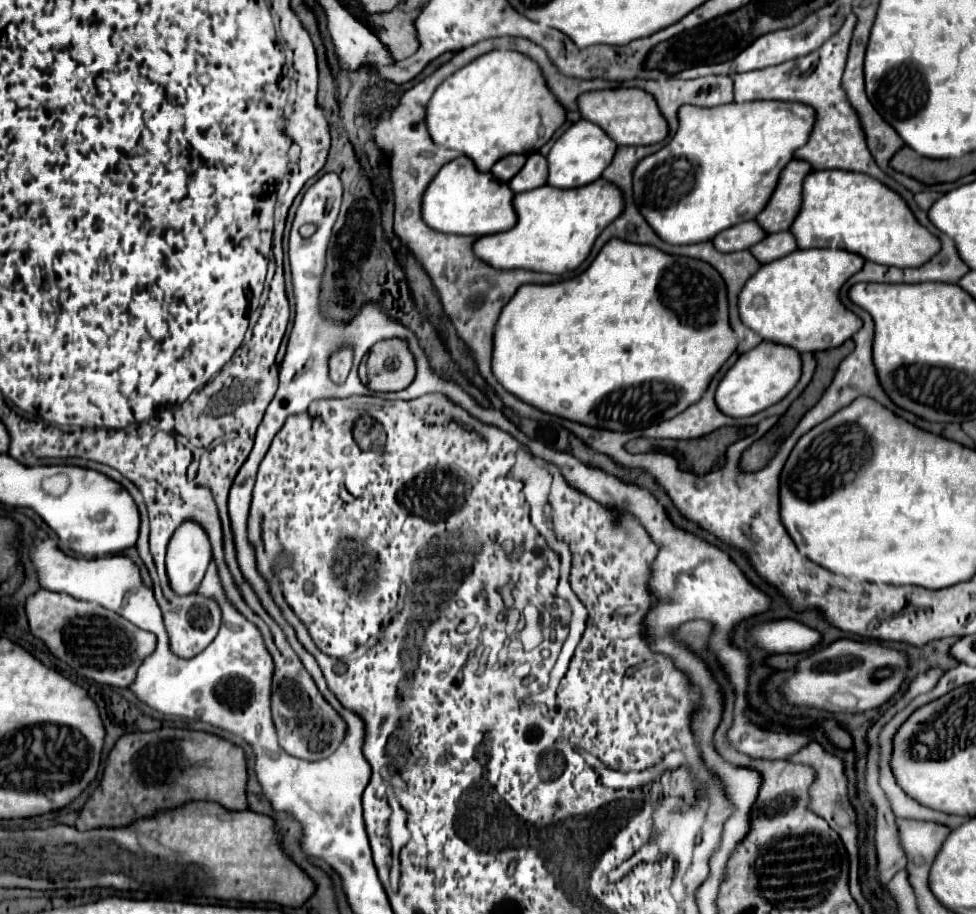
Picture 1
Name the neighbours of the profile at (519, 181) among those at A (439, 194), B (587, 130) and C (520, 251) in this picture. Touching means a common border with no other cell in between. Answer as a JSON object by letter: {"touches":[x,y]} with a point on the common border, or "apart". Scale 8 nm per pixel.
{"A":{"touches":[510,188]},"B":{"touches":[547,169]},"C":{"touches":[530,189]}}

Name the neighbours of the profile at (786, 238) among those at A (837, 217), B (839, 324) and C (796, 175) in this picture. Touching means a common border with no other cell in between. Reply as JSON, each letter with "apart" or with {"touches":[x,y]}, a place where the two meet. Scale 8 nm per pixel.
{"A":{"touches":[795,238]},"B":{"touches":[781,257]},"C":{"touches":[779,231]}}

